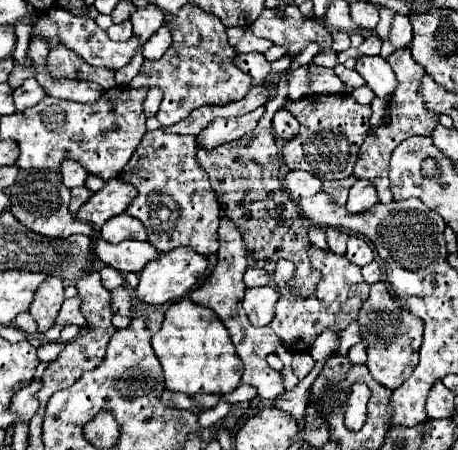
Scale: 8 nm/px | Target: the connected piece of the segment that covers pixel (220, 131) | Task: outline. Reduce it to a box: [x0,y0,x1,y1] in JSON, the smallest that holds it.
[196,105,266,149]

